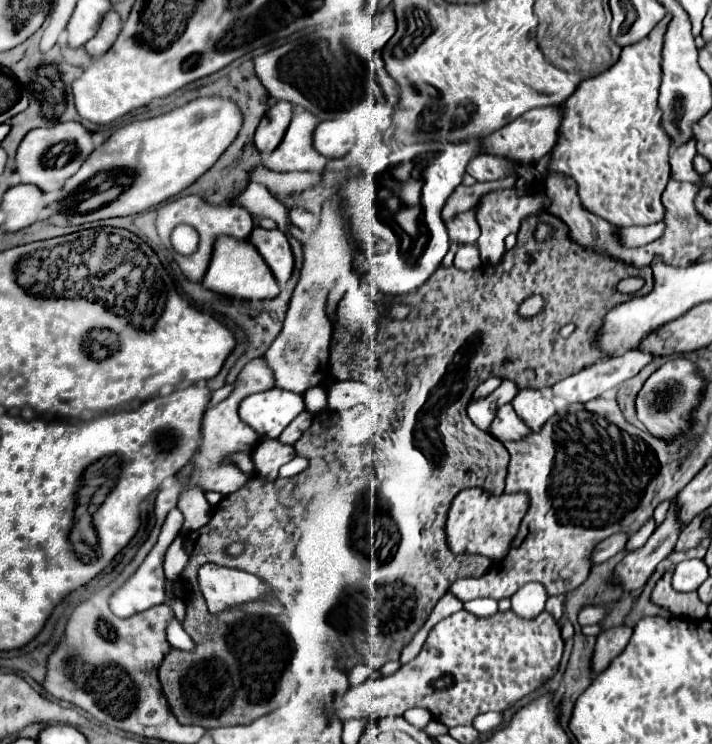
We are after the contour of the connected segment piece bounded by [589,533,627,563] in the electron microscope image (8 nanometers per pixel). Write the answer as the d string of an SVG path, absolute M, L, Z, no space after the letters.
M617 533L617 535L611 535L611 537L603 539L591 551L591 557L589 557L591 563L603 563L603 561L611 559L613 555L617 555L619 551L625 549L625 543L627 543L627 535L625 533Z

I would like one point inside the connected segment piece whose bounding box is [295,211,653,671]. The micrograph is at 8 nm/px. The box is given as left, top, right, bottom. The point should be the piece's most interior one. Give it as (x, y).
(465, 329)

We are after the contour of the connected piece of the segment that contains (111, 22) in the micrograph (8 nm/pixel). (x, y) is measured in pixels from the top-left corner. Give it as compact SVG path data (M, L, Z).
M111 9L111 11L103 17L101 27L99 27L99 31L95 33L95 37L85 43L85 51L87 51L89 55L93 55L93 57L99 57L99 55L107 53L107 51L111 49L111 45L115 43L119 31L121 31L121 17Z

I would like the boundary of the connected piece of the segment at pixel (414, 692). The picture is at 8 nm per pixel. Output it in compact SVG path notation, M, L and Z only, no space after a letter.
M459 611L431 629L421 653L413 661L409 661L409 665L403 665L397 673L389 677L369 677L365 683L349 687L343 695L337 695L325 709L345 723L349 719L363 717L379 719L387 715L403 715L411 707L423 707L447 727L473 725L473 719L477 715L487 711L511 709L517 701L537 691L545 681L549 681L557 673L561 655L561 629L547 611L543 611L537 619L531 621L519 619L513 611L497 613L489 619L477 619L467 611Z

